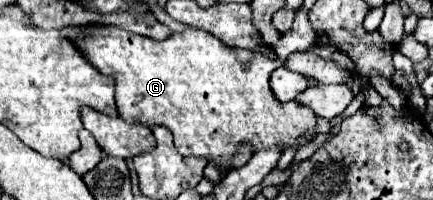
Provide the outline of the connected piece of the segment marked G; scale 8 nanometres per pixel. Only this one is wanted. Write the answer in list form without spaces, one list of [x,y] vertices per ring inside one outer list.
[[[103,24],[89,26],[85,32],[87,36],[75,38],[75,44],[99,72],[117,78],[119,116],[125,122],[139,122],[149,128],[167,126],[181,156],[205,158],[219,172],[227,172],[239,142],[251,144],[253,154],[273,146],[283,152],[285,148],[299,148],[303,140],[313,140],[317,134],[313,110],[297,102],[281,104],[273,96],[269,74],[281,64],[259,52],[249,66],[243,66],[229,46],[195,28],[175,32],[163,42]]]

